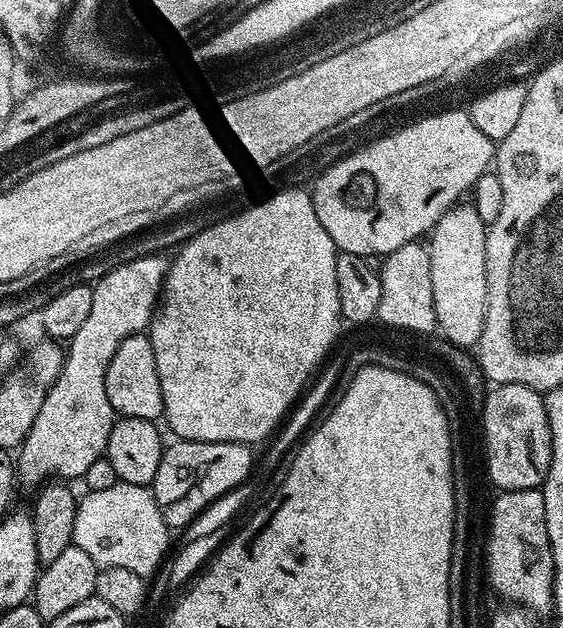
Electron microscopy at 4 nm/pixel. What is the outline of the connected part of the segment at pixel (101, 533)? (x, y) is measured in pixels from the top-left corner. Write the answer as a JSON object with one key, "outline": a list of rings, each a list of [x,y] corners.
{"outline":[[[118,481],[111,489],[85,491],[80,496],[73,542],[90,555],[98,568],[131,569],[131,573],[152,577],[165,559],[169,535],[171,529],[163,521],[163,513],[159,513],[159,505],[149,487]]]}

